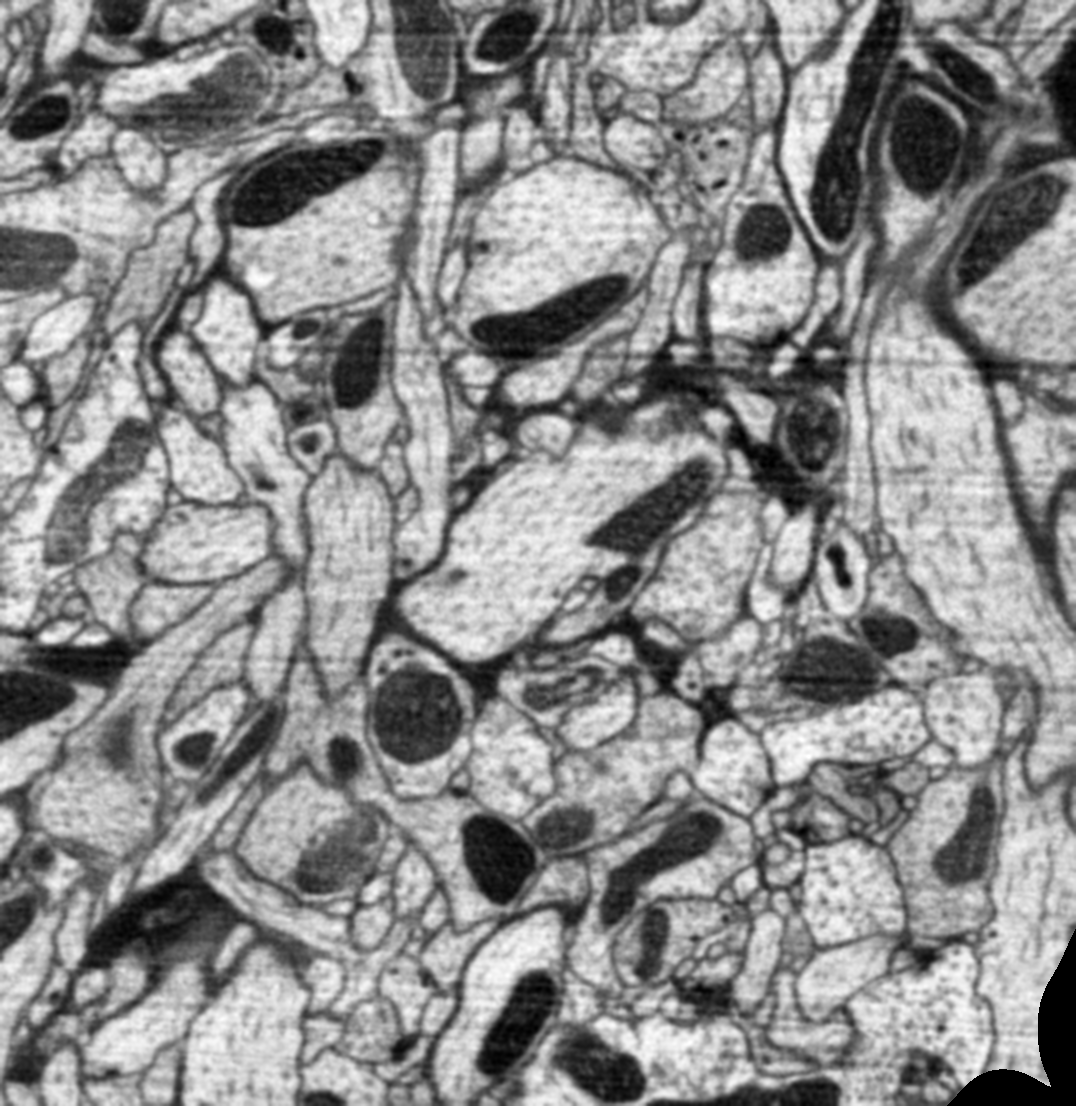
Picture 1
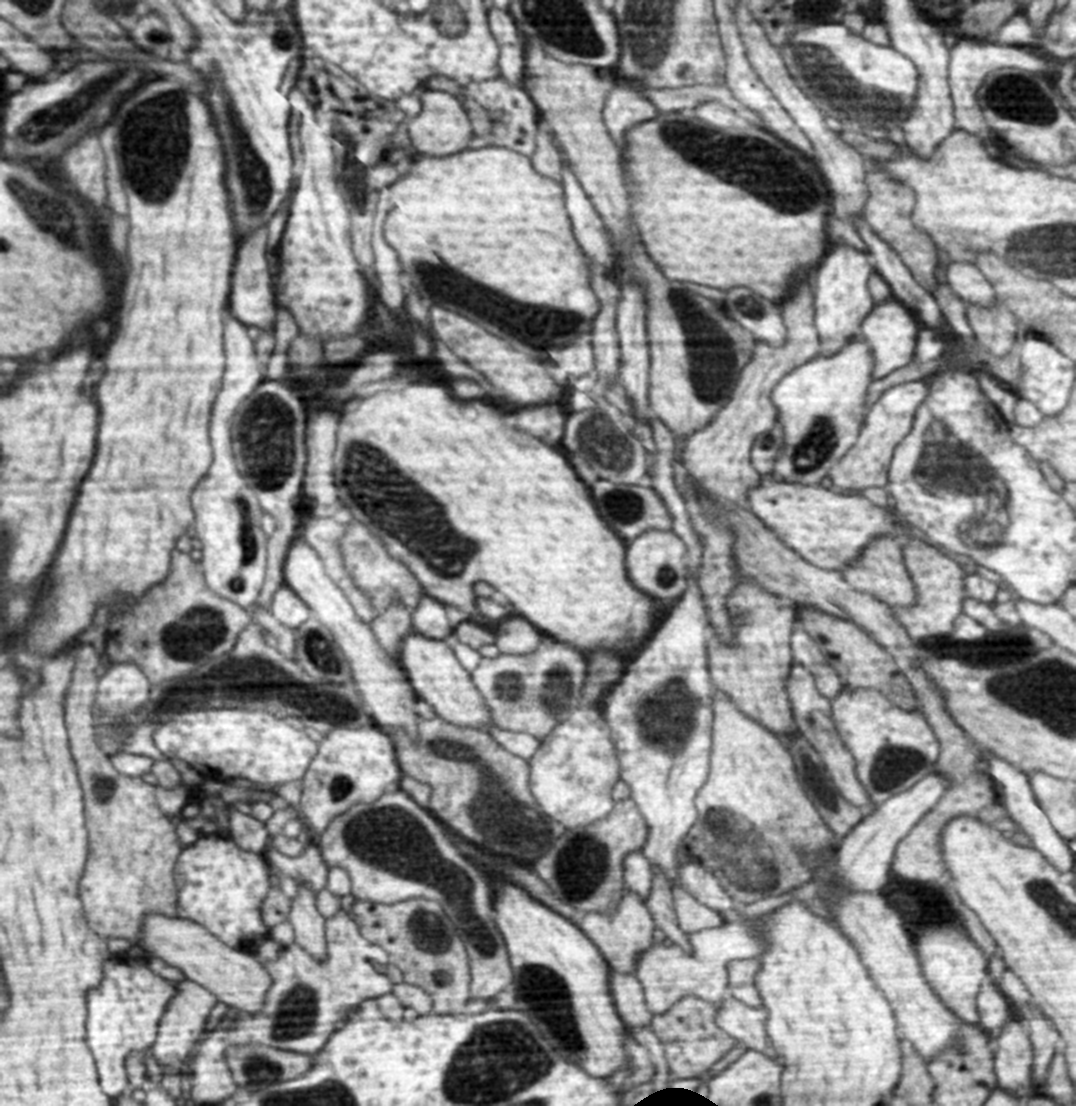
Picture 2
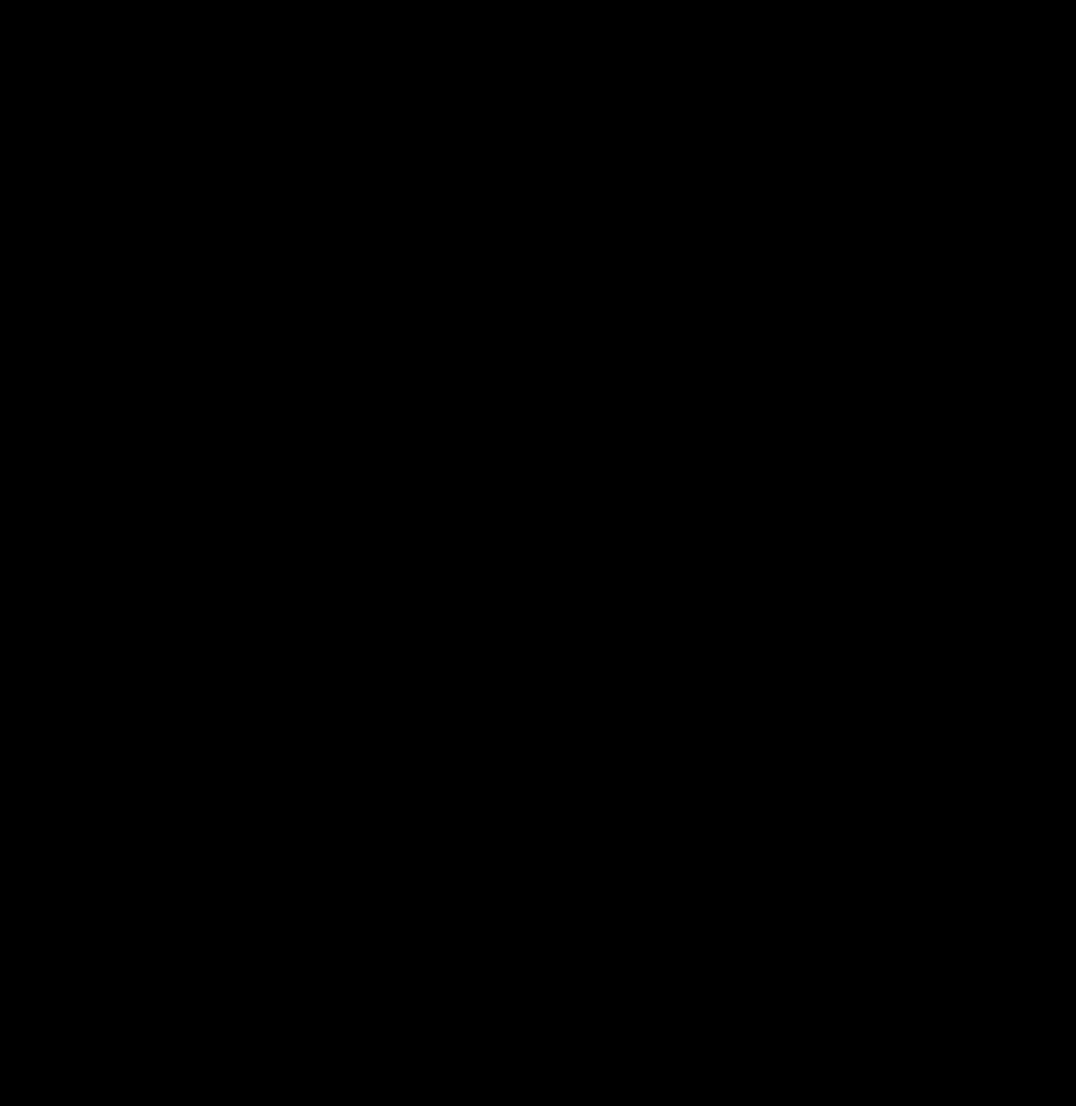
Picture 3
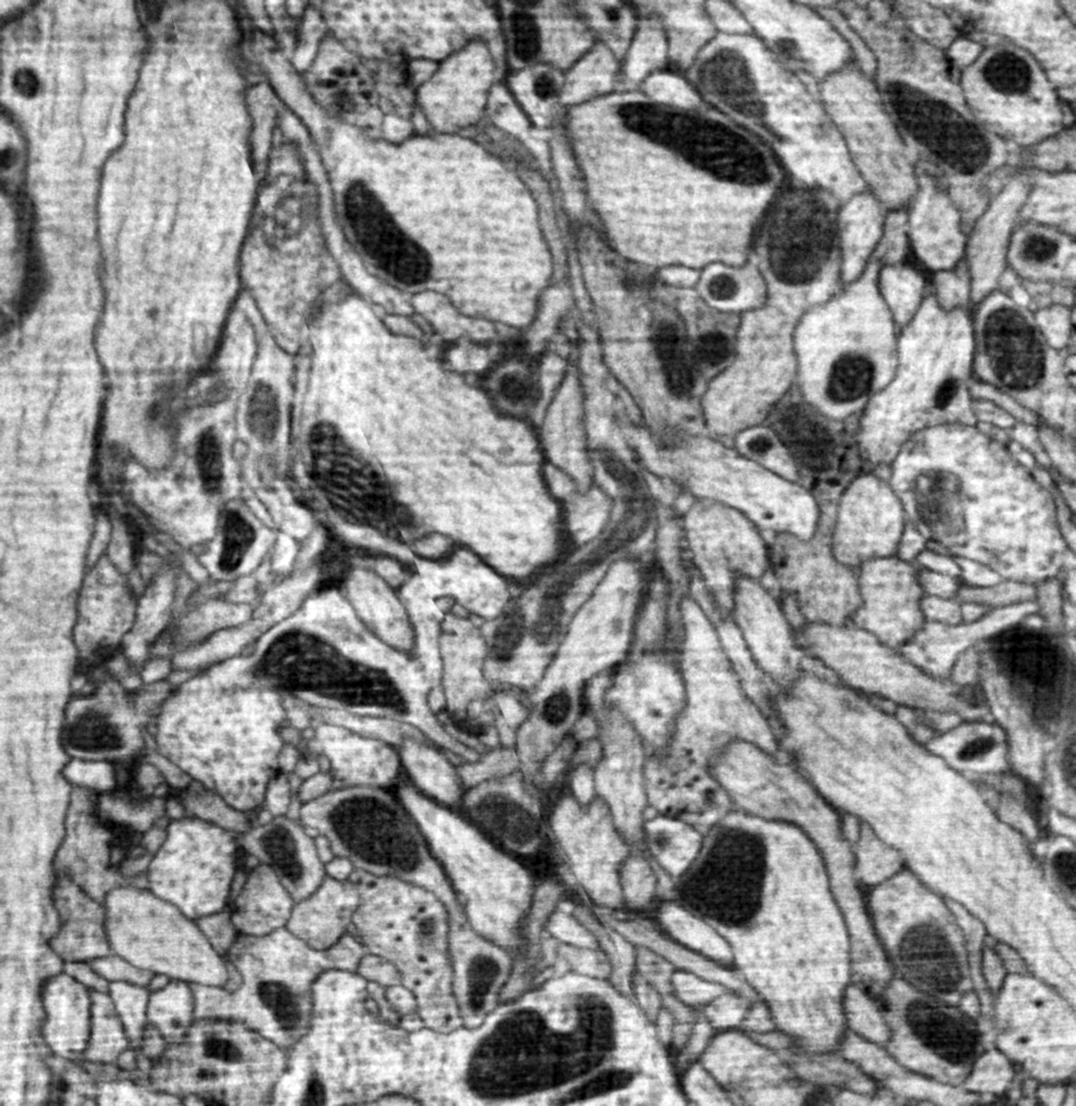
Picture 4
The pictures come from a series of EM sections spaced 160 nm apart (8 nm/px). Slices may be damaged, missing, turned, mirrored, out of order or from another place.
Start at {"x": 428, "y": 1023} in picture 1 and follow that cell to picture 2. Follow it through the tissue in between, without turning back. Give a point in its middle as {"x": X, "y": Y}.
{"x": 628, "y": 994}

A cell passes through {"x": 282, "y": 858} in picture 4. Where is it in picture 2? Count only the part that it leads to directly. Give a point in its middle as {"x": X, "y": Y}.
{"x": 309, "y": 927}

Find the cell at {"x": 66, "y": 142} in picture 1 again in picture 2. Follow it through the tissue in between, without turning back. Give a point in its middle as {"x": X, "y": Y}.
{"x": 971, "y": 60}

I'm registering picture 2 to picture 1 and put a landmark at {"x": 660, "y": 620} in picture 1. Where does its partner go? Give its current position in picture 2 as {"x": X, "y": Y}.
{"x": 422, "y": 627}

